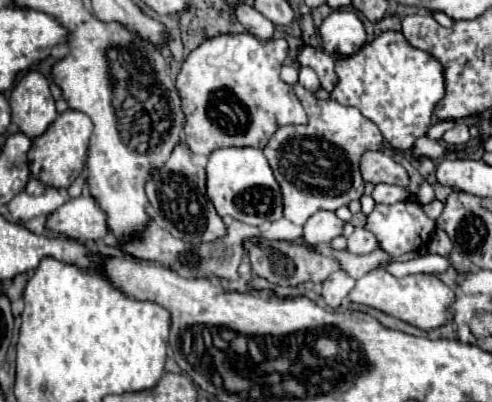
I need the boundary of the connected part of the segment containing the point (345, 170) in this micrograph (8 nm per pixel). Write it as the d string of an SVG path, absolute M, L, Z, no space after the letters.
M293 85L295 95L301 99L309 123L307 125L287 125L281 127L263 149L271 163L275 179L283 191L285 219L303 227L307 217L327 209L337 211L353 199L359 199L365 189L365 181L359 173L359 159L367 149L379 149L383 135L379 127L361 115L355 107L339 105L337 101L315 99L311 91L303 85Z

